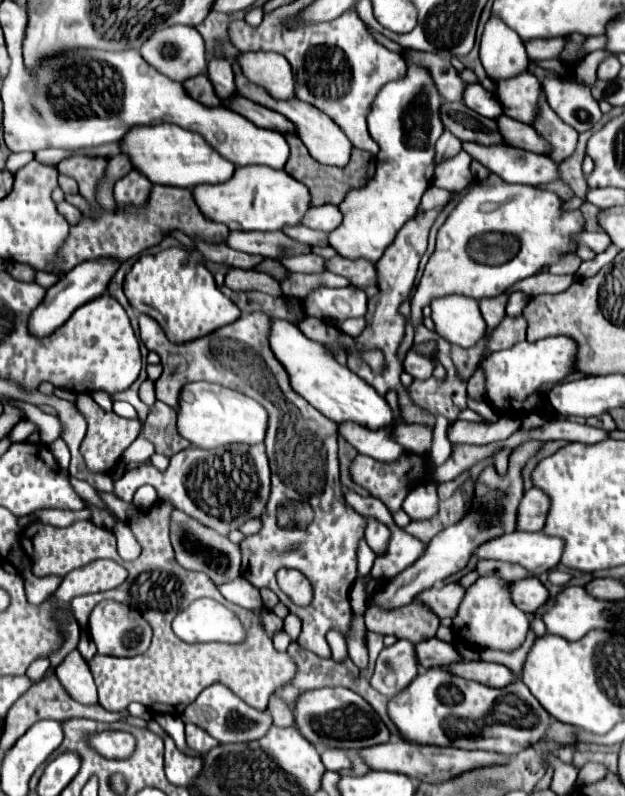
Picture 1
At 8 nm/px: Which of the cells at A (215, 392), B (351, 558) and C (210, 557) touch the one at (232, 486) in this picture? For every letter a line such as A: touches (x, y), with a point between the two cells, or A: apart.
A: touches (226, 444)
B: touches (270, 478)
C: touches (201, 523)

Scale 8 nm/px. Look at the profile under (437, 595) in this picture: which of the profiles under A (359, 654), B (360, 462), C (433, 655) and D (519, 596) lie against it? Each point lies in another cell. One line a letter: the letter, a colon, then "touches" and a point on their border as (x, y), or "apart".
A: apart
B: apart
C: apart
D: apart

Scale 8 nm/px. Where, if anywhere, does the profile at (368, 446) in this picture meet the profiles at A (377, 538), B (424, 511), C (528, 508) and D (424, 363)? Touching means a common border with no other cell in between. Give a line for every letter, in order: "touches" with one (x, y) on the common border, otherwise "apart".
A: apart
B: apart
C: apart
D: apart

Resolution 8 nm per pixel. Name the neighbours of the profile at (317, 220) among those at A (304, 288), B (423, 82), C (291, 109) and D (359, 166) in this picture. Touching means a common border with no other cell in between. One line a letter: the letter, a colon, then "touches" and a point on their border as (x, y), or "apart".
A: apart
B: touches (340, 221)
C: apart
D: touches (324, 204)

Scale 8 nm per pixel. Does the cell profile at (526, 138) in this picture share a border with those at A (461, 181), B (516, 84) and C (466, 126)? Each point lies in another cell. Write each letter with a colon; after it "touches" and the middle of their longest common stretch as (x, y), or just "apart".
A: apart
B: touches (516, 119)
C: touches (499, 131)

